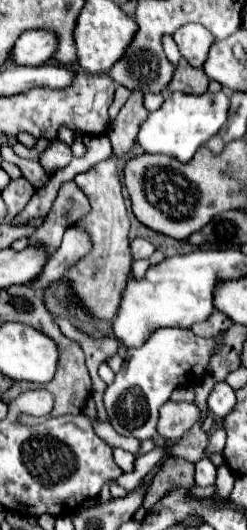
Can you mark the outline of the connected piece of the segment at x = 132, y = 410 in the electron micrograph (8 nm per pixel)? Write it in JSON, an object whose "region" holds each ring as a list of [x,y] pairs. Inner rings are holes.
{"region":[[[158,328],[156,332],[152,332],[152,336],[148,336],[148,340],[140,348],[126,348],[124,366],[116,374],[114,382],[110,386],[106,386],[106,392],[104,392],[104,408],[108,412],[108,420],[110,420],[112,428],[122,436],[134,436],[138,440],[156,438],[156,446],[166,446],[166,442],[168,442],[168,448],[166,448],[166,456],[168,456],[168,450],[174,446],[174,442],[162,438],[156,432],[158,408],[164,402],[168,402],[174,388],[178,388],[184,382],[190,382],[192,378],[200,380],[206,374],[210,356],[212,356],[216,344],[220,342],[220,338],[222,338],[222,334],[216,338],[200,338],[192,330],[184,330],[184,328]]]}

